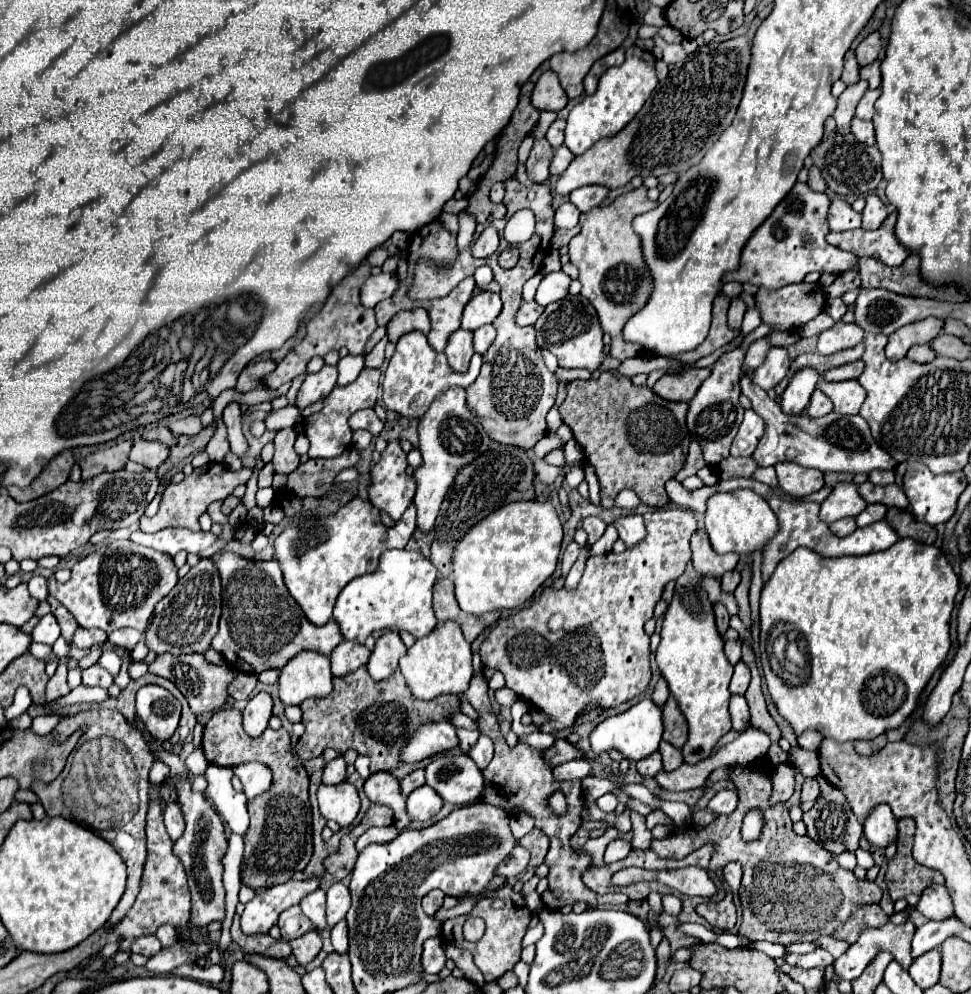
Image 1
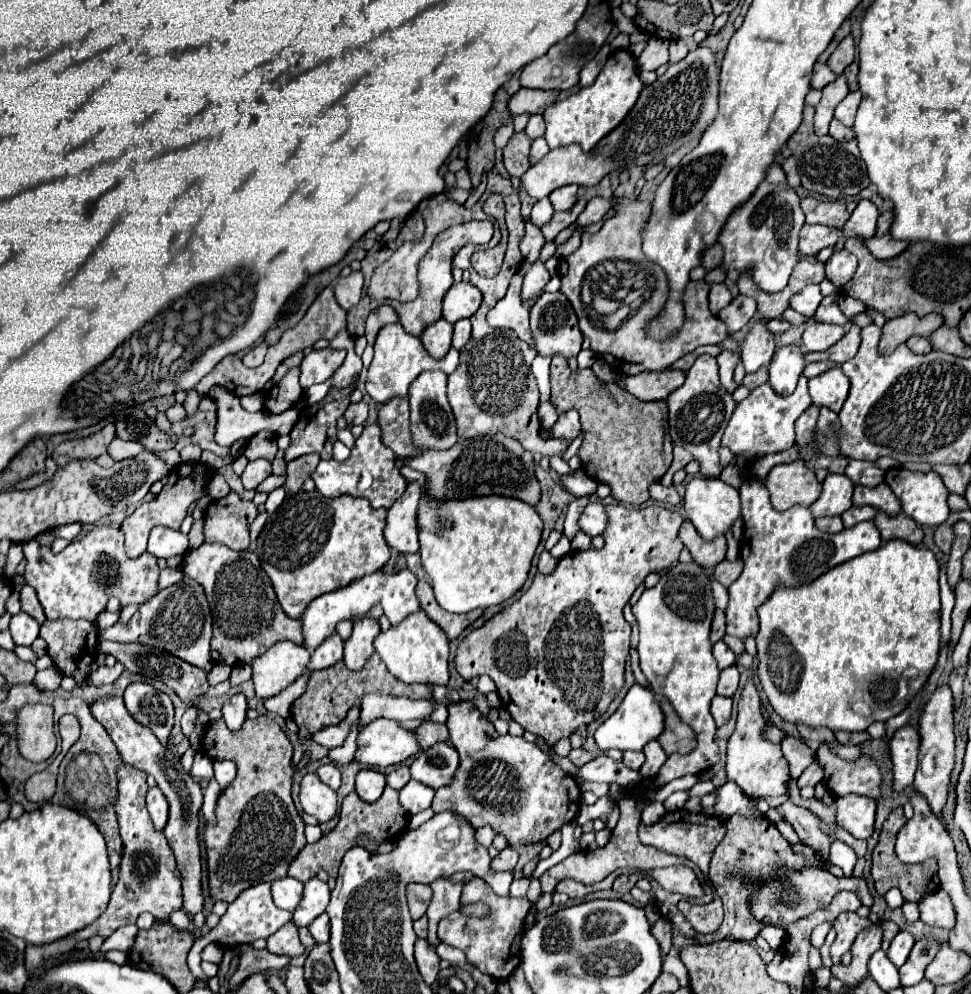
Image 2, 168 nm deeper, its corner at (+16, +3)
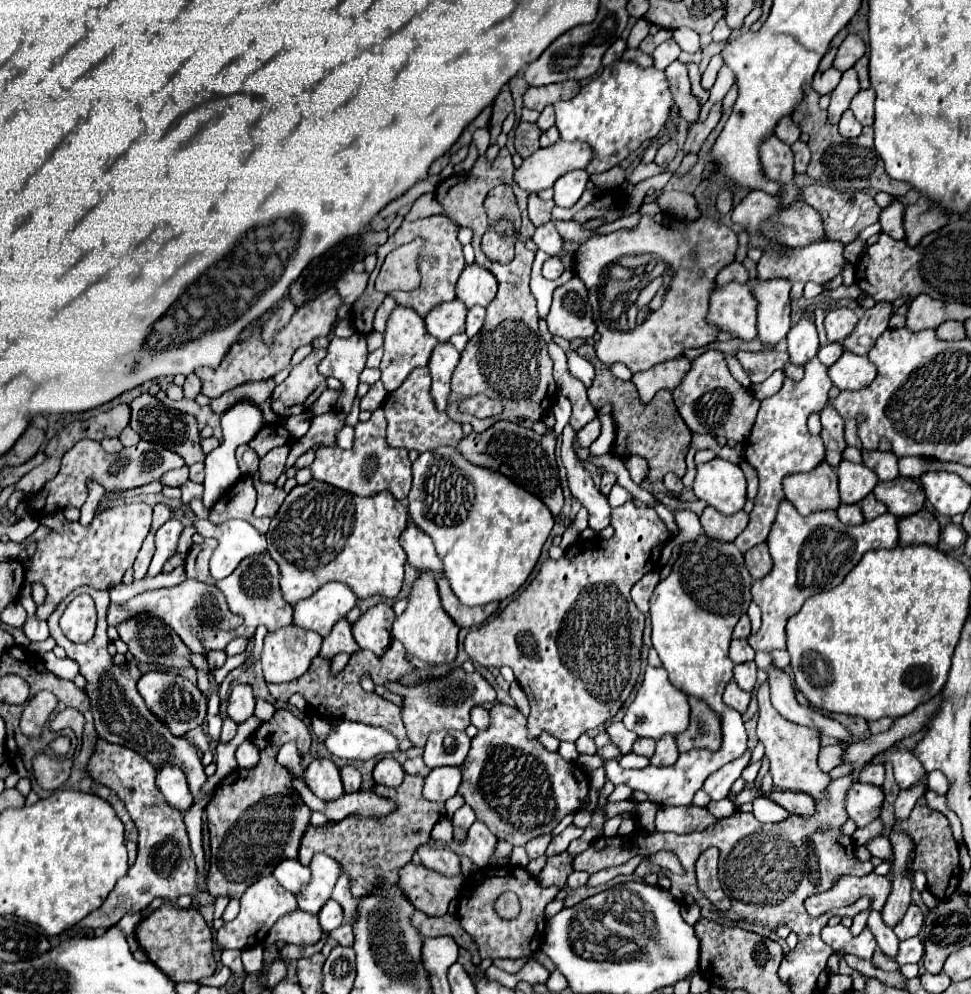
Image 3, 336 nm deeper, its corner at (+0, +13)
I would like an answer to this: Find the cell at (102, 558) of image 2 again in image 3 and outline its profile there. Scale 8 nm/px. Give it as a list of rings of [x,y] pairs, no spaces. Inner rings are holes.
[[[106,492],[102,497],[112,509],[96,515],[86,527],[78,521],[68,521],[62,513],[52,513],[52,517],[38,519],[50,529],[50,533],[36,543],[36,553],[32,555],[26,571],[26,581],[42,583],[48,591],[46,601],[36,607],[36,617],[48,619],[58,603],[82,585],[94,589],[112,589],[120,585],[124,571],[132,567],[138,553],[138,525],[150,525],[152,507],[146,503],[126,505],[120,498],[111,500],[110,494],[116,492]]]

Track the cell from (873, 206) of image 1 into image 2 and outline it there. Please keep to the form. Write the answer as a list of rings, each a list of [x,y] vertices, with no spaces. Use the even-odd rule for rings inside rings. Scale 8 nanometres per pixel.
[[[860,199],[856,209],[852,211],[850,219],[844,225],[844,237],[835,245],[836,251],[844,248],[843,239],[846,240],[860,235],[860,237],[872,237],[876,231],[876,219],[878,219],[878,209],[872,201]]]

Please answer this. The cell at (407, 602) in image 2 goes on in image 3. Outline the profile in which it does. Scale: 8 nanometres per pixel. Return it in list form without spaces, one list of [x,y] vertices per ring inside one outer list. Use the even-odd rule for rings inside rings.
[[[326,583],[318,593],[312,593],[312,597],[306,597],[304,601],[298,601],[294,607],[292,623],[320,633],[326,637],[334,623],[356,605],[356,595],[348,589],[344,583]]]

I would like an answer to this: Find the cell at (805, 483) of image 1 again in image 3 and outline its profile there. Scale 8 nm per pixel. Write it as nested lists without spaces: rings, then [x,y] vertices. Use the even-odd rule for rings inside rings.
[[[826,461],[810,473],[788,475],[784,479],[784,493],[786,499],[804,517],[816,511],[840,507],[838,475]]]

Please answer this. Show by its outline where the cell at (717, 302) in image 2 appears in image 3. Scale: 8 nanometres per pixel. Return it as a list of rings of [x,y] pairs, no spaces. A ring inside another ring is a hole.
[[[734,261],[734,263],[726,265],[726,267],[718,273],[718,277],[716,277],[716,283],[718,283],[718,285],[726,285],[726,283],[730,283],[730,281],[738,281],[738,283],[746,283],[746,281],[748,281],[748,271],[746,271],[746,267],[744,267],[742,263]]]

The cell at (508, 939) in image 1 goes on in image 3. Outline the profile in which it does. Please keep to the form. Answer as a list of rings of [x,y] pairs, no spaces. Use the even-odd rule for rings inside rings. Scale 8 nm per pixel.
[[[484,867],[476,869],[470,877],[466,877],[462,891],[458,895],[458,921],[462,929],[478,943],[480,957],[484,959],[486,955],[506,955],[500,959],[520,959],[528,957],[534,951],[540,949],[544,941],[544,927],[546,927],[546,915],[544,909],[554,897],[558,895],[560,887],[542,887],[536,877],[532,877],[526,869],[522,867]],[[512,891],[520,899],[520,915],[516,919],[502,919],[498,917],[494,903],[496,899]]]

